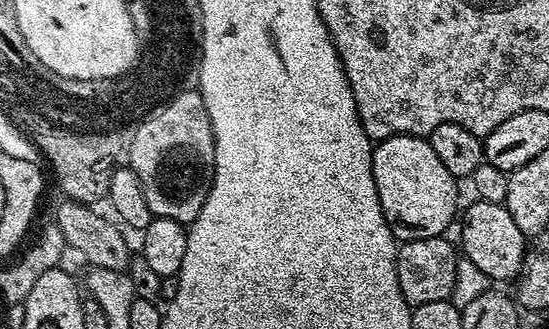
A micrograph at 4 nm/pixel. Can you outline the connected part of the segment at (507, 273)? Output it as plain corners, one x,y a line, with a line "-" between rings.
482,199
474,201
474,204
465,211
466,208
460,215
460,223
462,219
460,251
464,258
472,261
472,265
476,265
476,269
480,269
480,273
484,273
487,280
517,280
528,254
526,248
528,239
522,234
520,225
512,221
512,213
508,213
508,209
501,203
490,204

